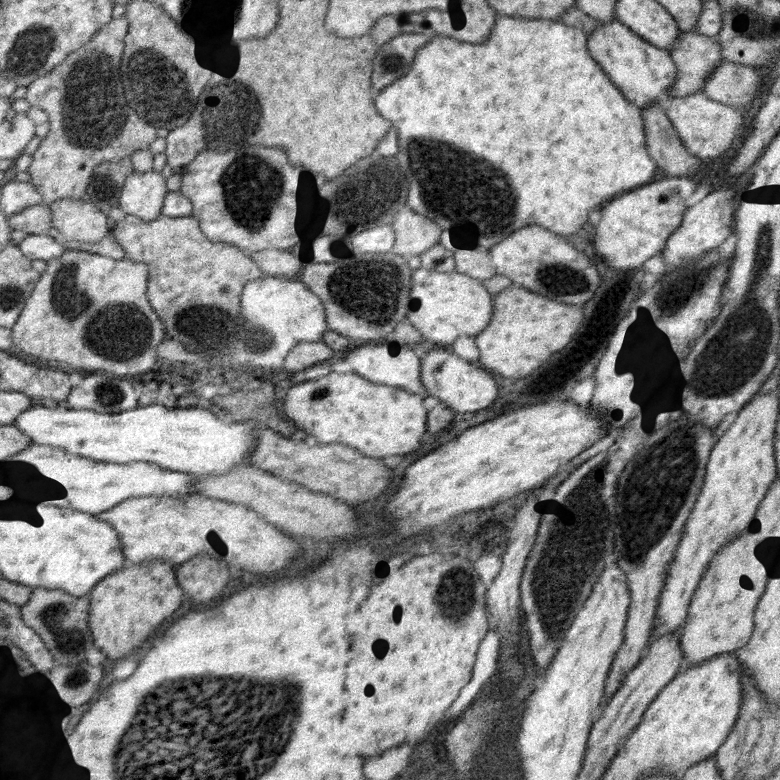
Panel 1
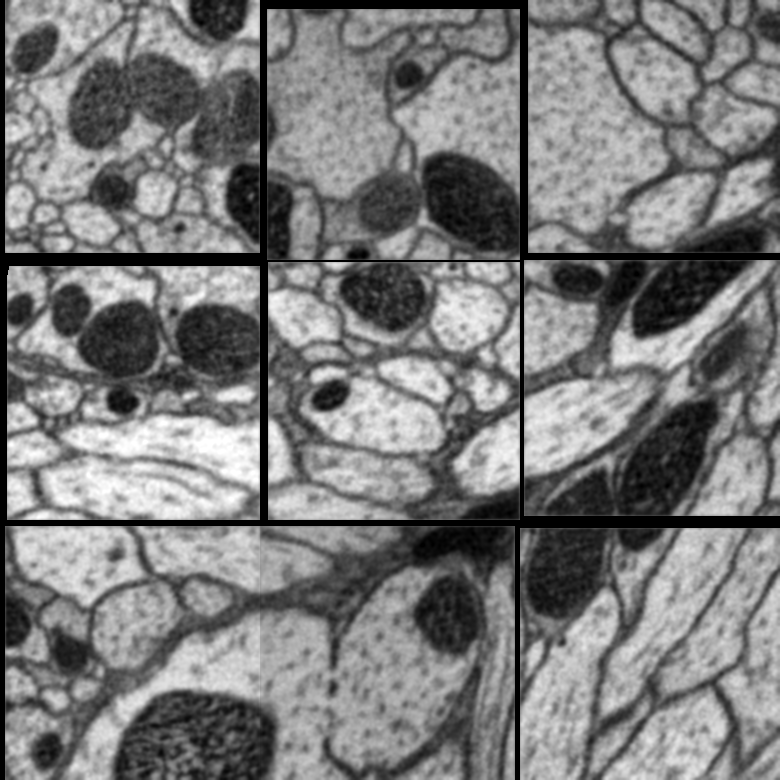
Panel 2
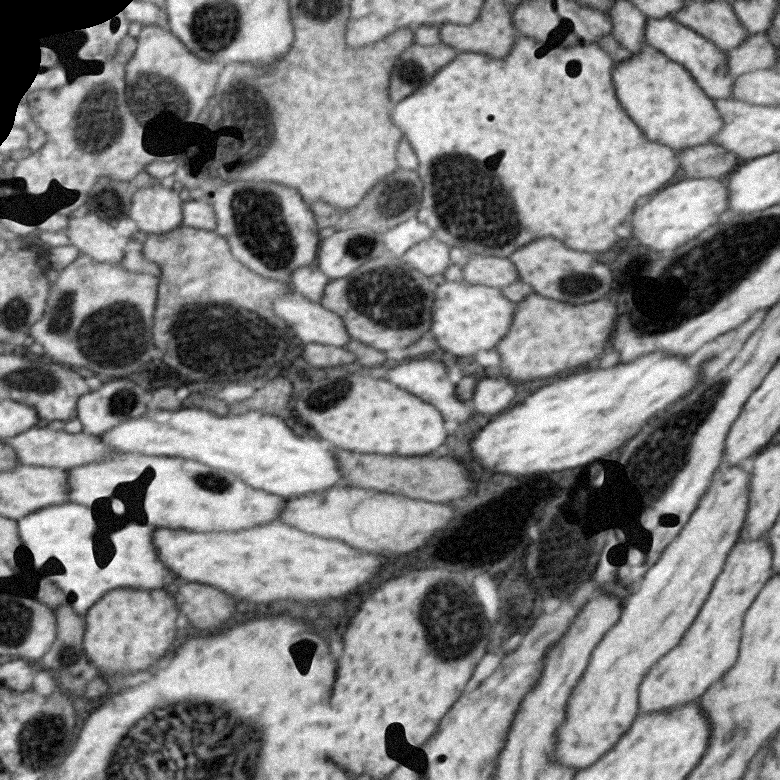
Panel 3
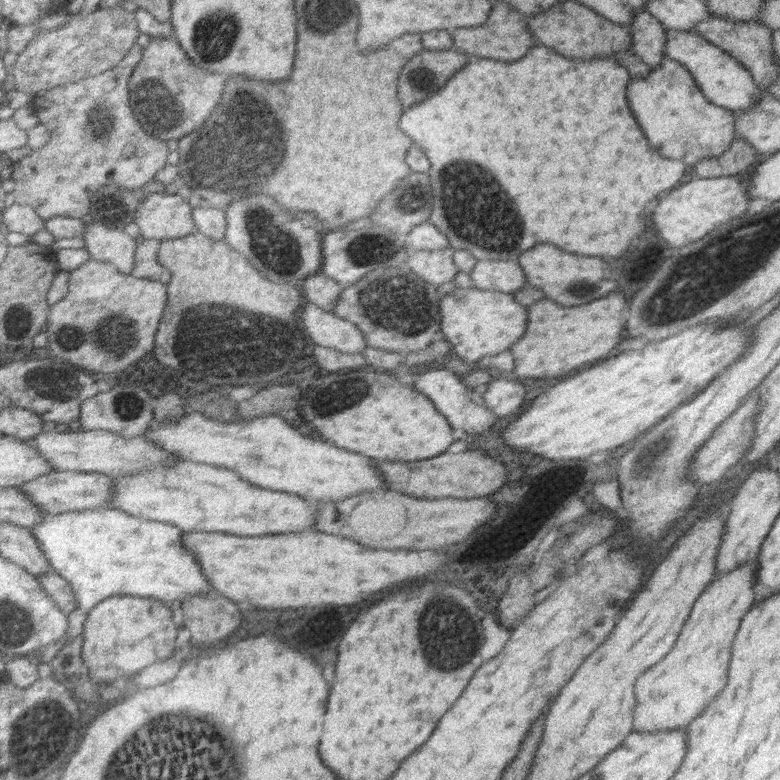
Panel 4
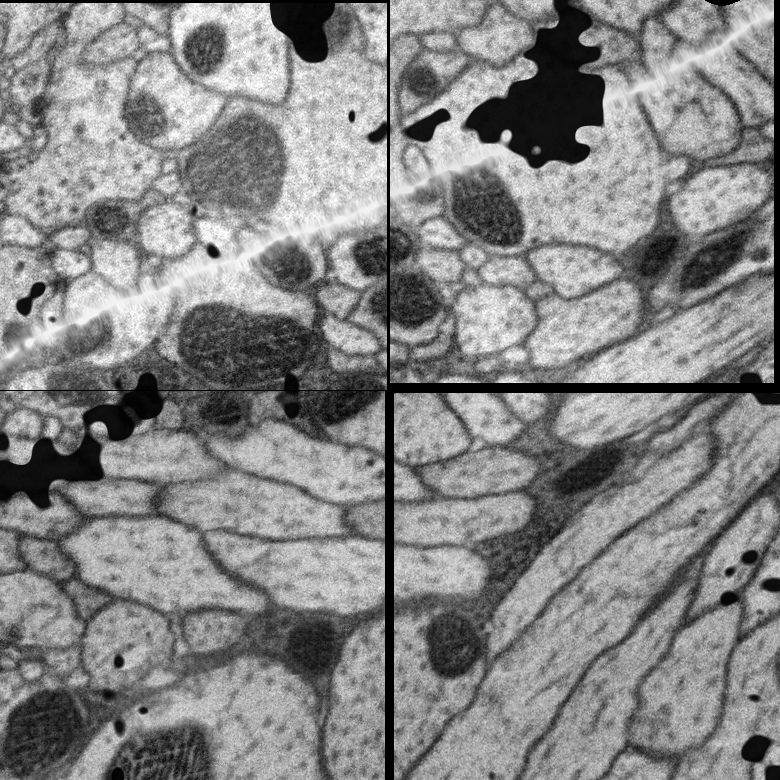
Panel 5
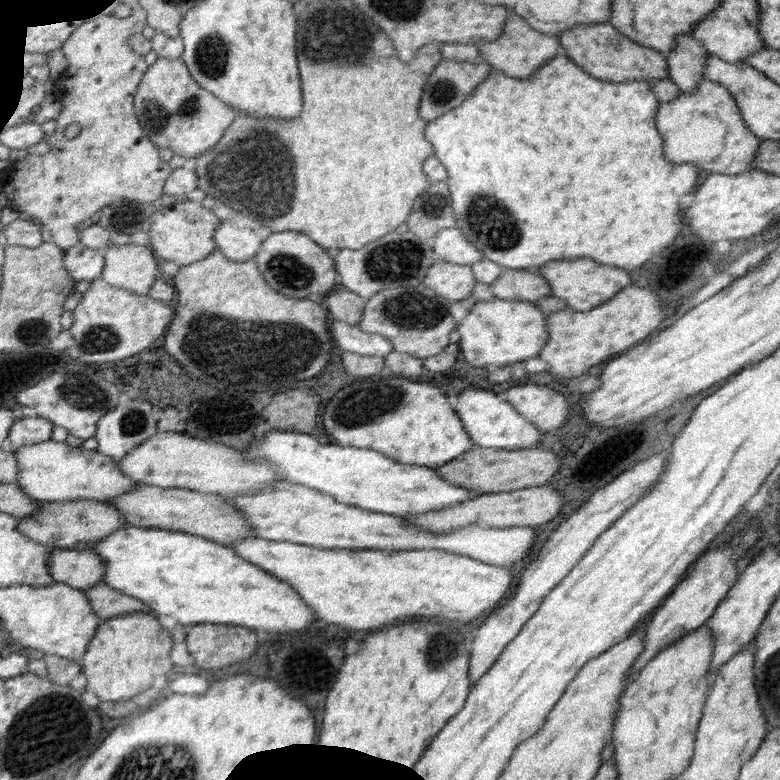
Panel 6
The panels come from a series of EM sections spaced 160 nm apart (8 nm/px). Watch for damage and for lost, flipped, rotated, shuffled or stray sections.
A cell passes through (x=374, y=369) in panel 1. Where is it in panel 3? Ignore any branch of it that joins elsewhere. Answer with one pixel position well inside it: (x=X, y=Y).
(x=427, y=380)

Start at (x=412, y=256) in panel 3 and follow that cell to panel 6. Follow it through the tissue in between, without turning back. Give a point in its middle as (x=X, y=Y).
(x=455, y=282)

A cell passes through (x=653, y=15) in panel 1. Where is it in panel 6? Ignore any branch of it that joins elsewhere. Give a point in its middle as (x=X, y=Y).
(x=769, y=114)

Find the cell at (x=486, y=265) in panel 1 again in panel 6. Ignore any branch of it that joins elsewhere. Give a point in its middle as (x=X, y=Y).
(x=515, y=285)

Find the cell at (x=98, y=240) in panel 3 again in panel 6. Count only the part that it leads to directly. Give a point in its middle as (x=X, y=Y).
(x=130, y=266)

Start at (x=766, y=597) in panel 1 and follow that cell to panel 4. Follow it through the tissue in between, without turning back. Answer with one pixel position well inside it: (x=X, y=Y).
(x=762, y=675)

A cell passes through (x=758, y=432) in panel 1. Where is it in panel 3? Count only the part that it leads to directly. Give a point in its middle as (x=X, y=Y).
(x=601, y=710)

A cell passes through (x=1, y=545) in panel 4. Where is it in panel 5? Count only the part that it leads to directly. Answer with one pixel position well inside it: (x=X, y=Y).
(x=44, y=556)

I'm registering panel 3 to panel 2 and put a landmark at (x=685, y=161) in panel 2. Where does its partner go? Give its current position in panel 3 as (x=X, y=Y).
(x=677, y=169)

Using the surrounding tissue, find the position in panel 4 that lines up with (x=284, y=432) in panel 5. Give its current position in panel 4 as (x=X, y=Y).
(x=285, y=434)

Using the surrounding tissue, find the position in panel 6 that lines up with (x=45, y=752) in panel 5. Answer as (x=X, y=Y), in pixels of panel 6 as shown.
(x=46, y=754)

